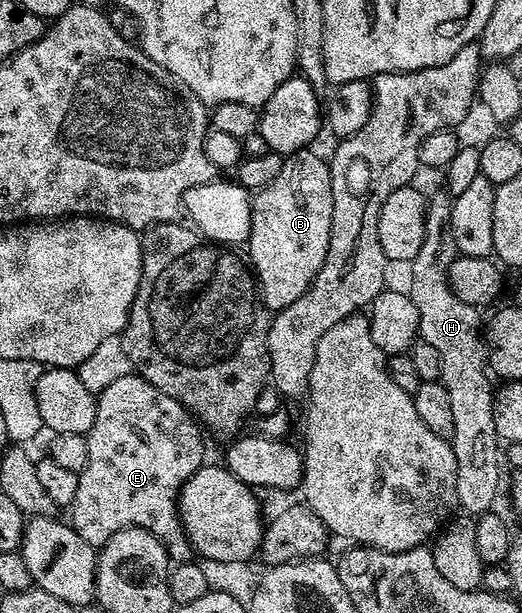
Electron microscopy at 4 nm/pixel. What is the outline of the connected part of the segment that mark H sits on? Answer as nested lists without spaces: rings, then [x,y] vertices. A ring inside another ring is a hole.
[[[444,189],[428,196],[425,236],[411,264],[413,276],[409,279],[407,293],[411,301],[415,301],[415,309],[419,309],[419,338],[430,343],[435,353],[439,353],[439,381],[443,389],[447,389],[451,400],[455,421],[451,446],[455,453],[457,502],[460,510],[470,511],[470,516],[476,517],[494,510],[497,490],[503,487],[503,451],[499,446],[492,412],[495,383],[487,366],[489,350],[485,348],[483,315],[478,308],[459,301],[449,284],[449,267],[458,256],[457,246],[451,237],[452,204],[449,192]]]

